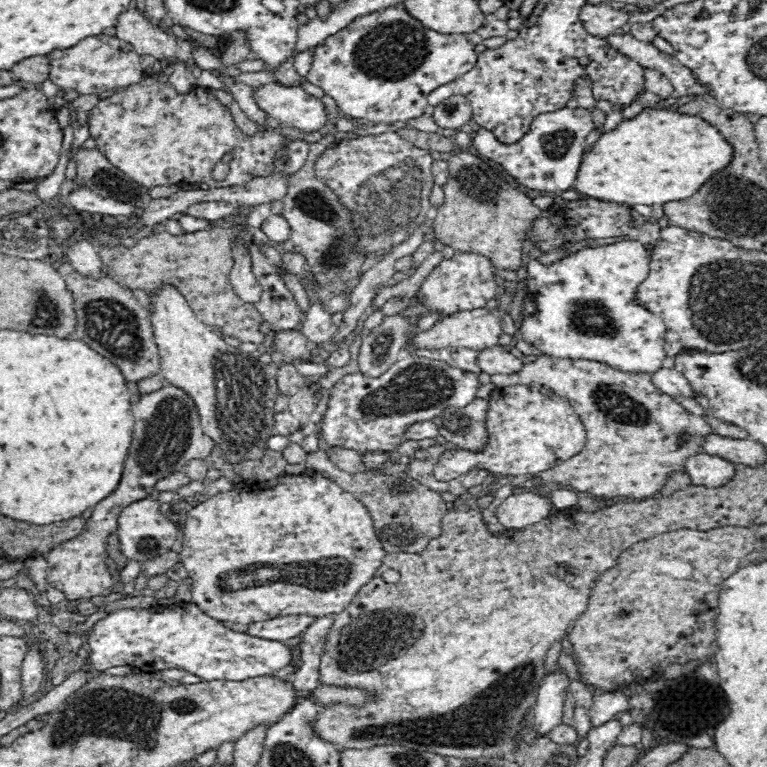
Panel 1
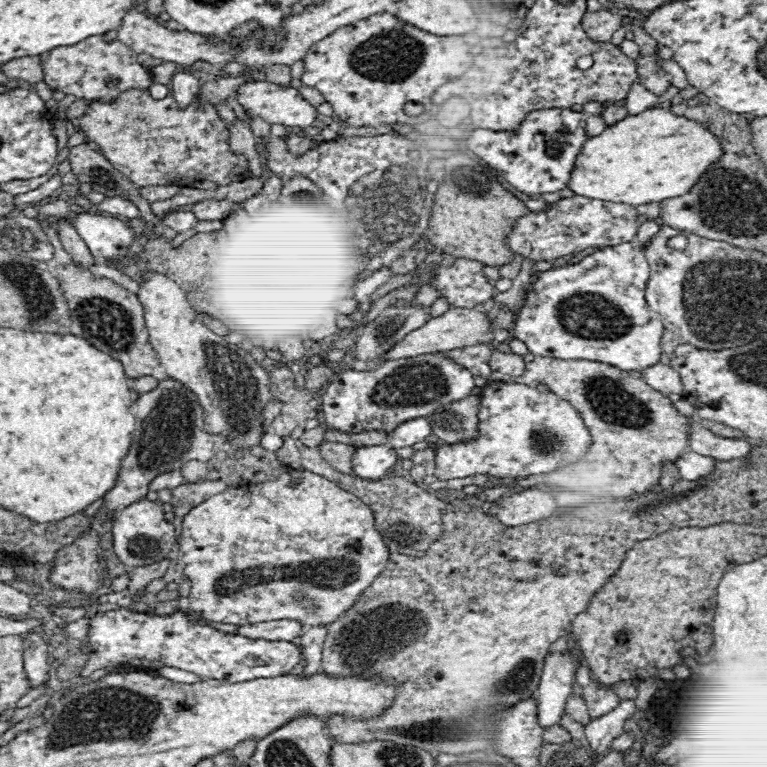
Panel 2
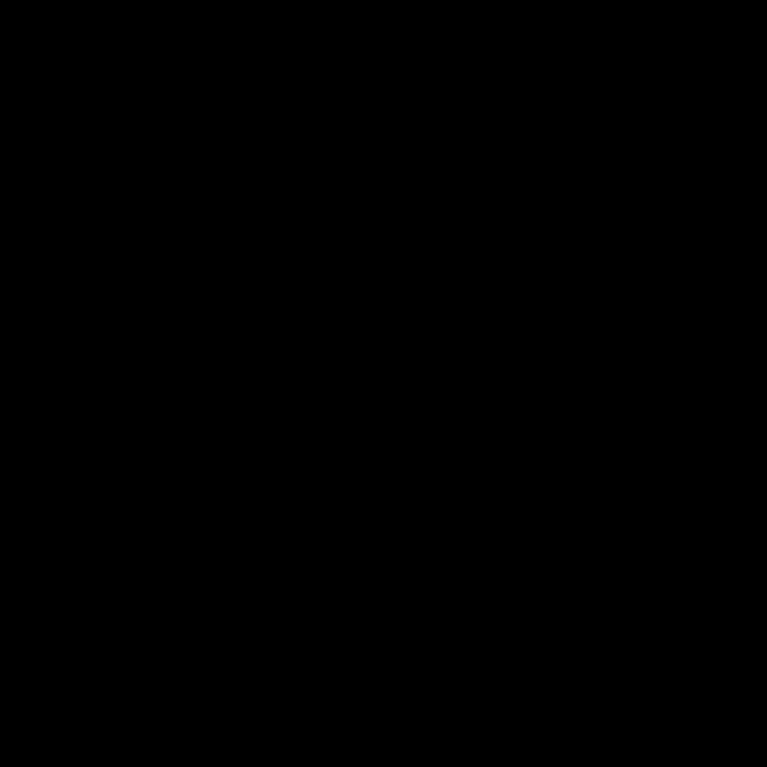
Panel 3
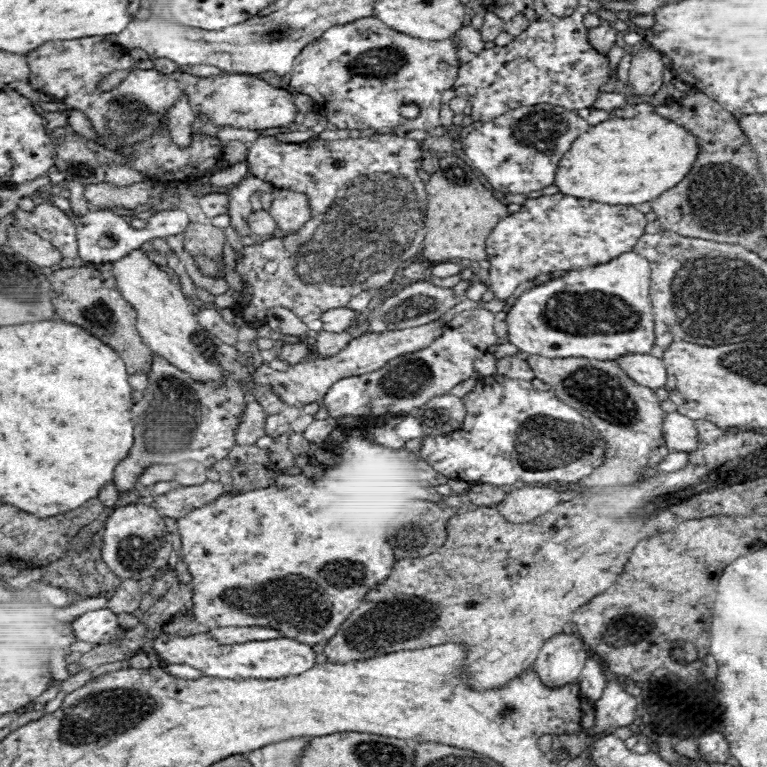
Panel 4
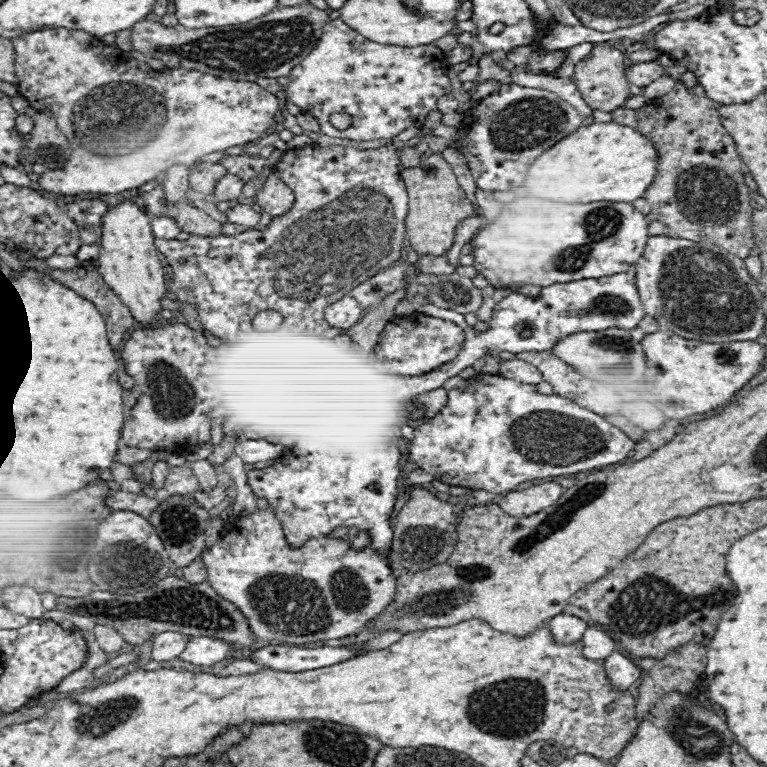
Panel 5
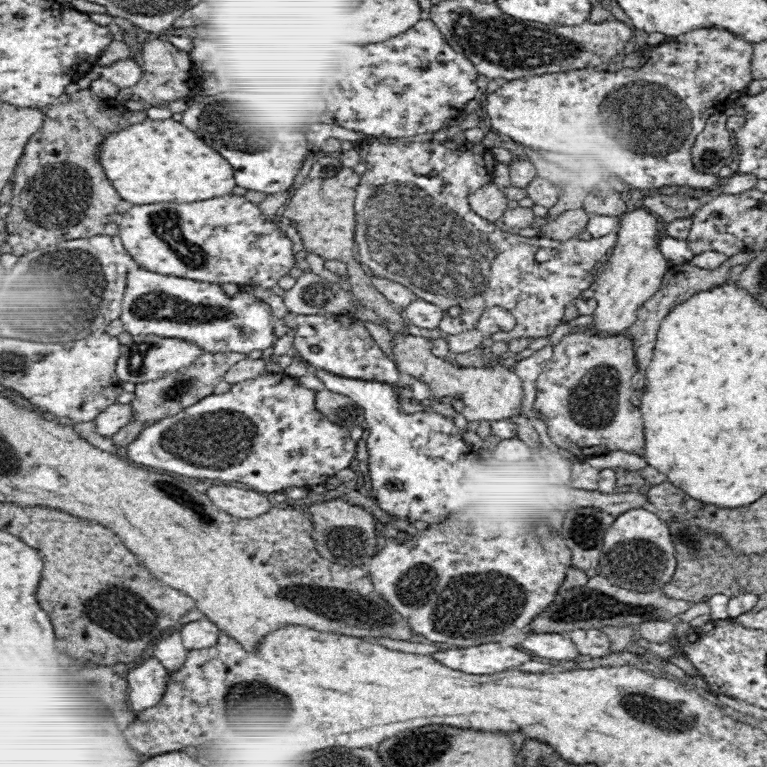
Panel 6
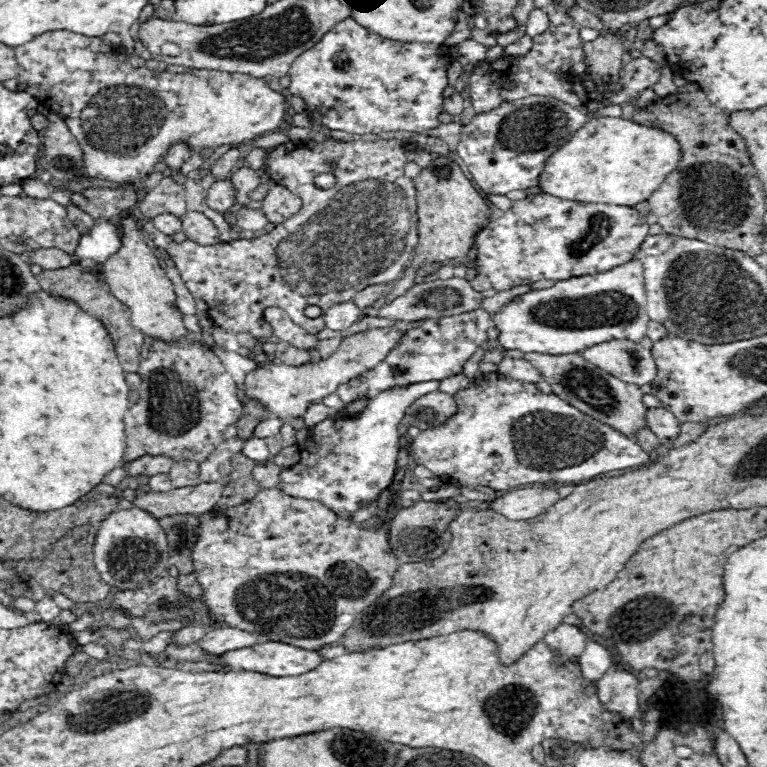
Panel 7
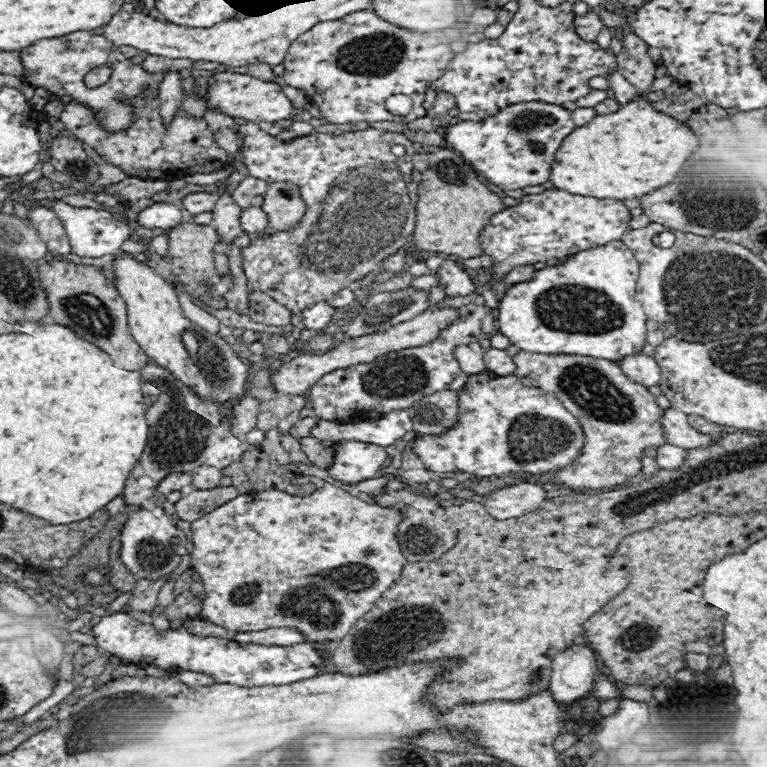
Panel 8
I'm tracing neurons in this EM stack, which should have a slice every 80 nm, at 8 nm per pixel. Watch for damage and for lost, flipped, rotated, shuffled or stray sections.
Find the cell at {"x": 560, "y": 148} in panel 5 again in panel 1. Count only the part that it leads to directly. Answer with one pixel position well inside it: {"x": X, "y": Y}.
{"x": 665, "y": 156}

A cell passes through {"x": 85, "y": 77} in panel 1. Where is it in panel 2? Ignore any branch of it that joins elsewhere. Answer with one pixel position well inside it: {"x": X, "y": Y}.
{"x": 87, "y": 71}

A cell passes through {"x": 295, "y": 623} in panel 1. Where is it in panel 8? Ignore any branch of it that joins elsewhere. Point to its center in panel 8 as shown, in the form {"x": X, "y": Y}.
{"x": 279, "y": 636}

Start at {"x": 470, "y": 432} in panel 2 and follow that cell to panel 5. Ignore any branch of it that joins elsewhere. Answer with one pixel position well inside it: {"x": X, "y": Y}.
{"x": 421, "y": 409}

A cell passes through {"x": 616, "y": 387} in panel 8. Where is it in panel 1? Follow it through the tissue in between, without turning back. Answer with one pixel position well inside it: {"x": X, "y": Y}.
{"x": 637, "y": 438}

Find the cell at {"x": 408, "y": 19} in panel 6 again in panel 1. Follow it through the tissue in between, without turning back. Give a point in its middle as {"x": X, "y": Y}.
{"x": 451, "y": 11}

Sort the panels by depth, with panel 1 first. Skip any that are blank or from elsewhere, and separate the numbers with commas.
1, 2, 8, 4, 7, 6, 5

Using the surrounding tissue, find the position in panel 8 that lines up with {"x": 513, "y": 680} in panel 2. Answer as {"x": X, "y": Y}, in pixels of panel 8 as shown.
{"x": 526, "y": 685}

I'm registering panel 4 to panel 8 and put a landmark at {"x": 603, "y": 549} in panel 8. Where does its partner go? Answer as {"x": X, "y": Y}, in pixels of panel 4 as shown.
{"x": 616, "y": 554}

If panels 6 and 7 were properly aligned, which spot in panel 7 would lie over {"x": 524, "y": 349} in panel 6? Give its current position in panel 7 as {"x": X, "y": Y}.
{"x": 242, "y": 349}

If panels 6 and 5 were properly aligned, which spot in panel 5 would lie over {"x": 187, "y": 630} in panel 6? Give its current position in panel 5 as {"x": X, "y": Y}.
{"x": 579, "y": 630}

